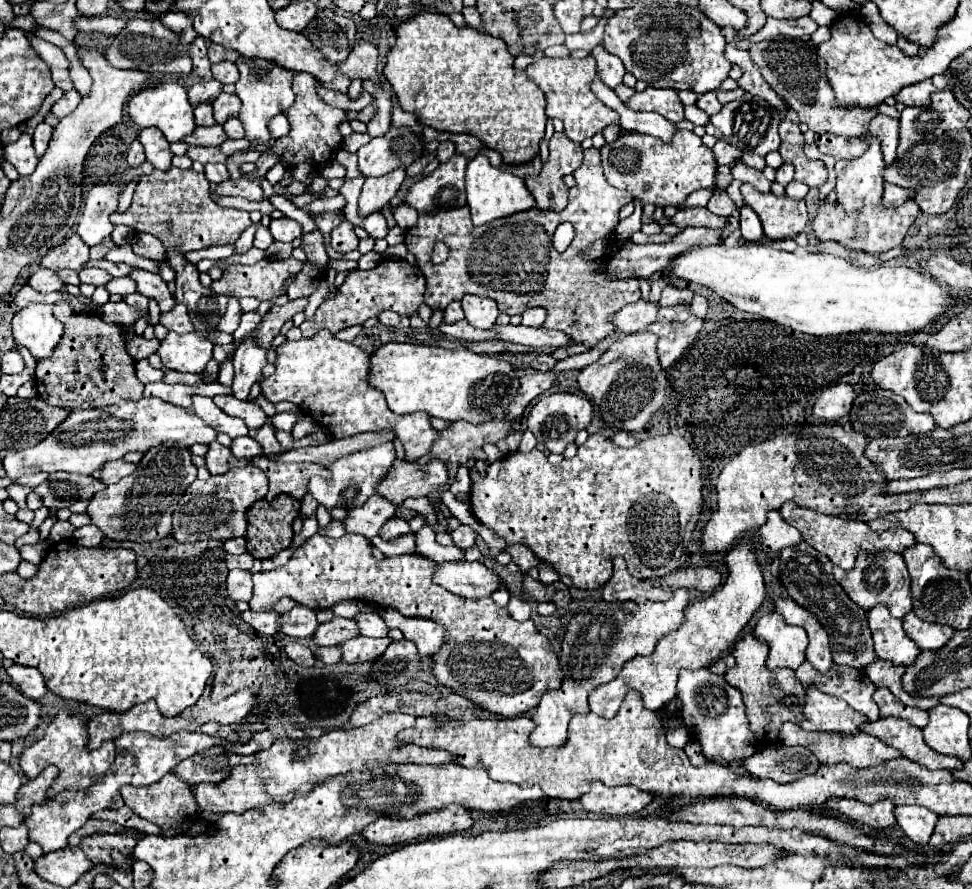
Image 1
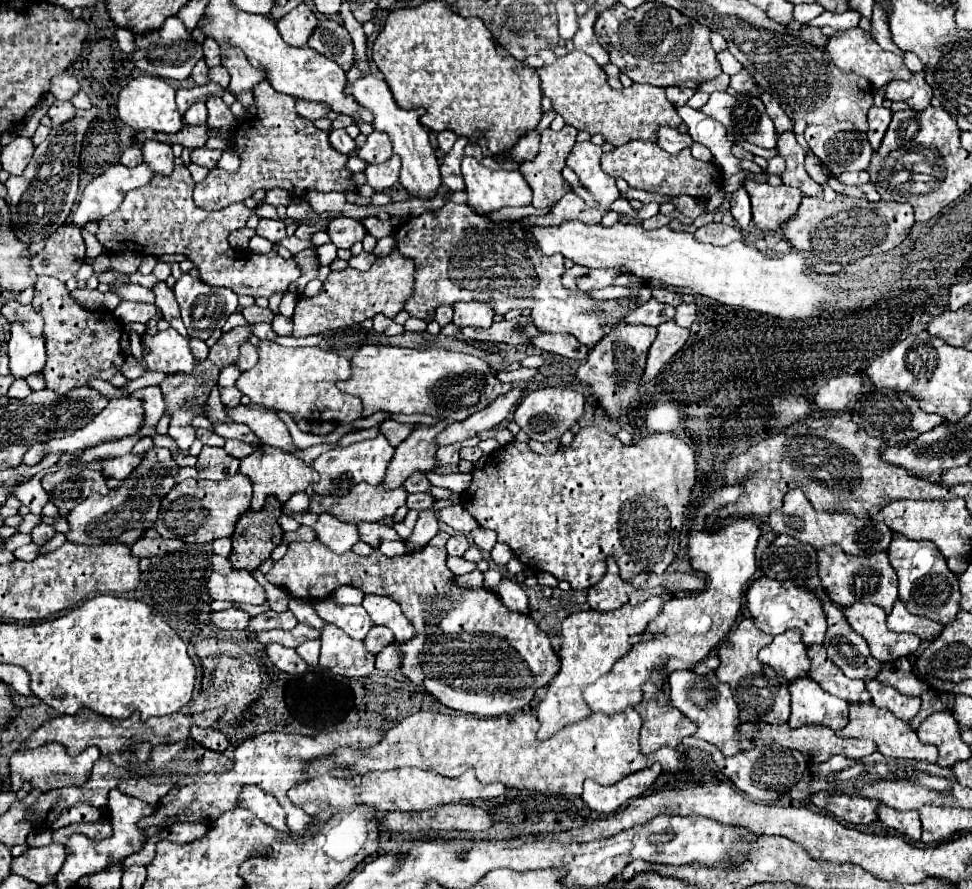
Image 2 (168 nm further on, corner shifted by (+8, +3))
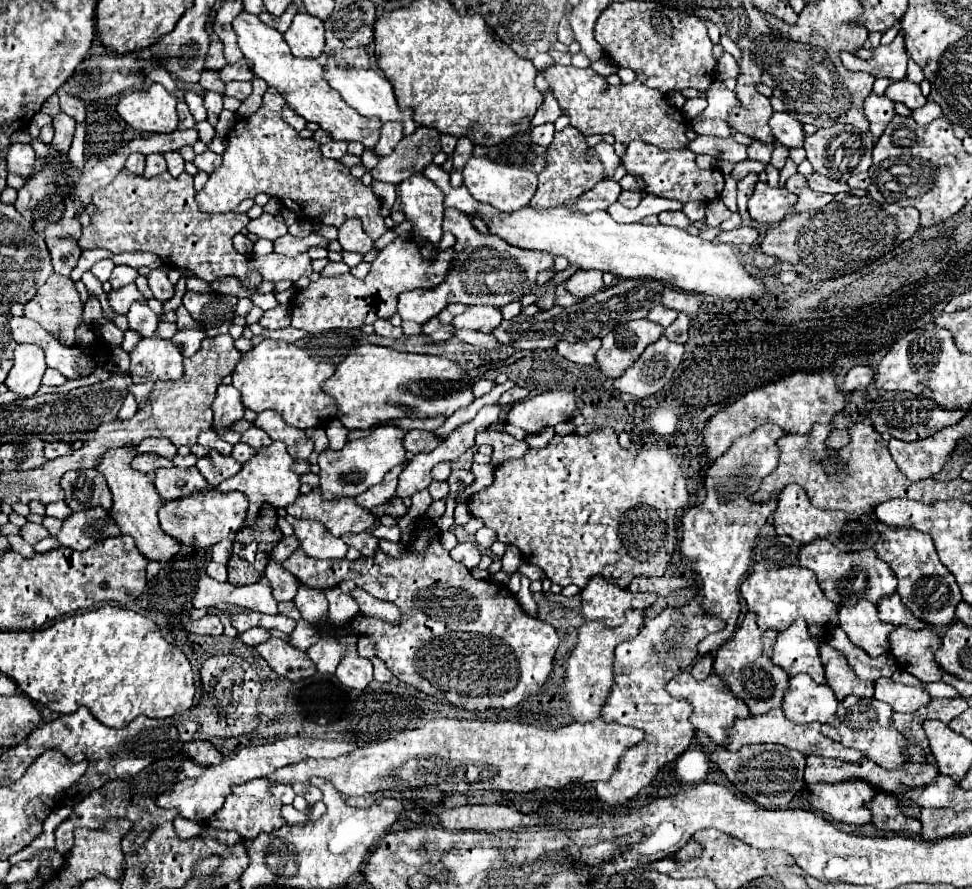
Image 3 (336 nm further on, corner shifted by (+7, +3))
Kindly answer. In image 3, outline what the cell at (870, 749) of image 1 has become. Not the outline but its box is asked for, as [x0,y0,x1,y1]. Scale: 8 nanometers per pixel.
[729,709,865,763]

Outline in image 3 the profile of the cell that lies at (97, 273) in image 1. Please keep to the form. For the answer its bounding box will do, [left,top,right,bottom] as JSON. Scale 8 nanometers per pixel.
[109,265,139,289]

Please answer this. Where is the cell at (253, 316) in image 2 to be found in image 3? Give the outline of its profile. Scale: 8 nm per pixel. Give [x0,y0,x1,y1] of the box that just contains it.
[259,305,291,329]

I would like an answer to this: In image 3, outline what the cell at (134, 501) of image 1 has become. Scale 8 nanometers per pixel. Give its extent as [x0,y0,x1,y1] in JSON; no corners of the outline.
[57,507,121,551]

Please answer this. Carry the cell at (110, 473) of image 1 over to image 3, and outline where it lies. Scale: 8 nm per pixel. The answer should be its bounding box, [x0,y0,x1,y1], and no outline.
[131,453,173,473]

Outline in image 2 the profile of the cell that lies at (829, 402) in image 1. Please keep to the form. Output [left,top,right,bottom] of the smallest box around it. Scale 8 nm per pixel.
[814,373,862,411]

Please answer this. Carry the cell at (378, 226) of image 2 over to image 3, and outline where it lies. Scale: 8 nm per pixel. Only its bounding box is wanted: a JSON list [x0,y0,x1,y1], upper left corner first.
[195,87,387,241]

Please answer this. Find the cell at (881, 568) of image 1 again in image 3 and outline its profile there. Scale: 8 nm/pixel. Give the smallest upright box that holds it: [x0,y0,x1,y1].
[799,539,897,605]

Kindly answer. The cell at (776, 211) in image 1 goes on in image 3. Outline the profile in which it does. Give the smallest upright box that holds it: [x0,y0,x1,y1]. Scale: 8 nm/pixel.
[749,181,797,223]

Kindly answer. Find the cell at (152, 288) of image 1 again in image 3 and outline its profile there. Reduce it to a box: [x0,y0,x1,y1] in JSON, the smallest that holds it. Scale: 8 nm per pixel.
[175,305,197,329]

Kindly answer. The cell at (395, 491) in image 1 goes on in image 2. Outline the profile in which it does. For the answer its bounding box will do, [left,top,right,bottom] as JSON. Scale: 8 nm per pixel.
[308,483,408,523]

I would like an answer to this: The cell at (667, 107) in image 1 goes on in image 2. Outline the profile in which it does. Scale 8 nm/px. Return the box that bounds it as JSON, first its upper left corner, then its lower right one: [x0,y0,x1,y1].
[538,51,682,147]

